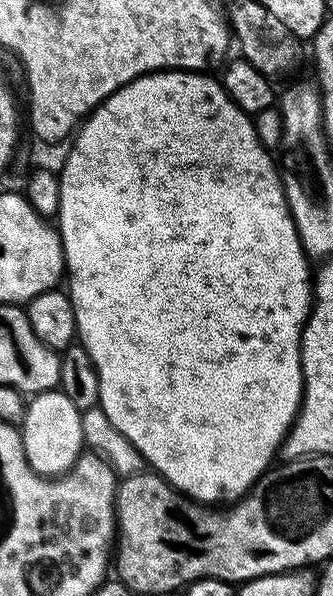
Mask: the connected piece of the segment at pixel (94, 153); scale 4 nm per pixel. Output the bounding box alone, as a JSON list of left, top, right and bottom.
[57,70,313,506]

